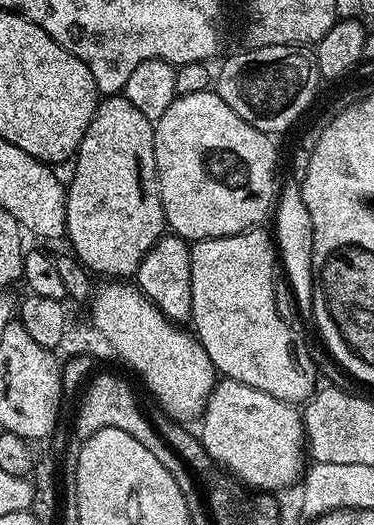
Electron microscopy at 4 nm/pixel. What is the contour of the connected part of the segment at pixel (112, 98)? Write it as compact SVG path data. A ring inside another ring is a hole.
M109 94L98 103L95 114L91 118L91 122L87 126L87 130L83 134L83 142L77 148L73 164L73 177L67 180L67 191L65 194L65 236L69 240L68 247L71 249L72 255L77 257L78 262L88 268L94 277L105 276L101 278L129 278L134 275L139 266L139 262L143 262L143 258L147 254L147 250L151 250L151 246L155 246L155 242L166 231L165 211L163 210L163 202L161 201L161 187L157 181L157 163L155 162L155 142L153 141L154 121L143 118L143 114L135 106L131 106L131 102L123 94Z

